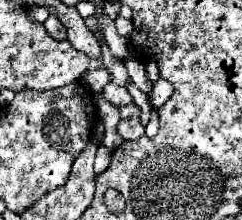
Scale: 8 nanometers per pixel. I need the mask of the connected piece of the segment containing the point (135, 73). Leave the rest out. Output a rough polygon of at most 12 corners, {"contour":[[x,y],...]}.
{"contour":[[135,59],[125,61],[131,81],[151,93],[153,83],[145,75],[145,65]]}

